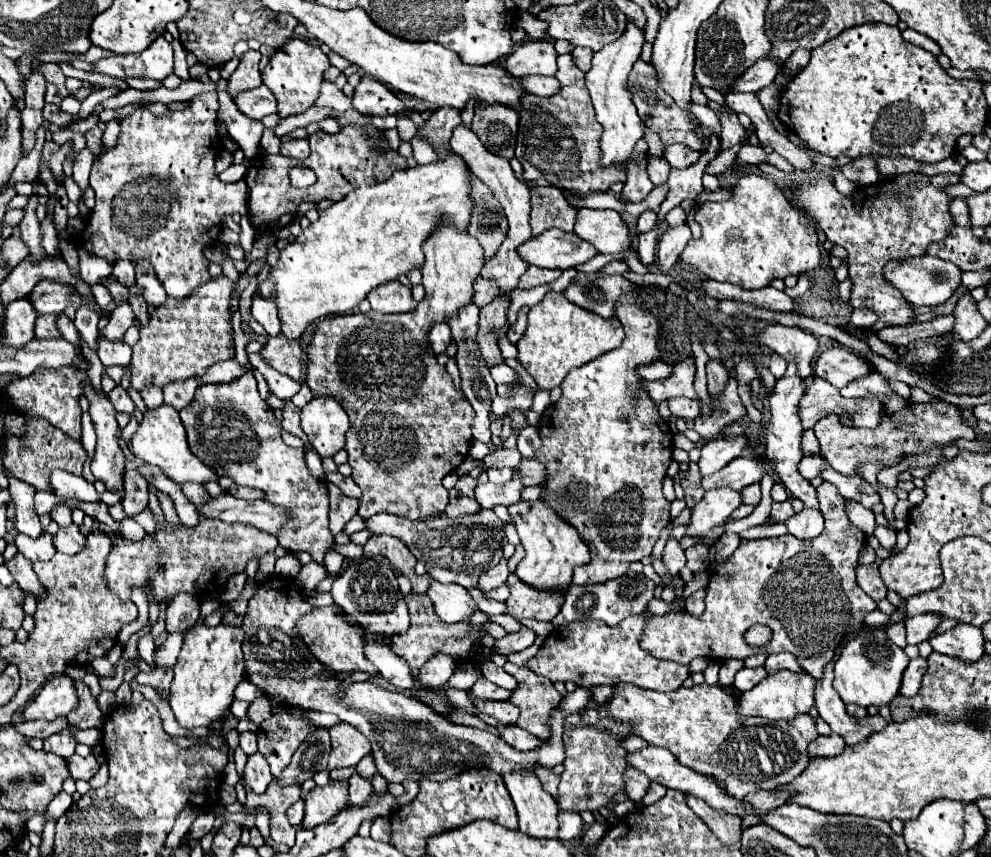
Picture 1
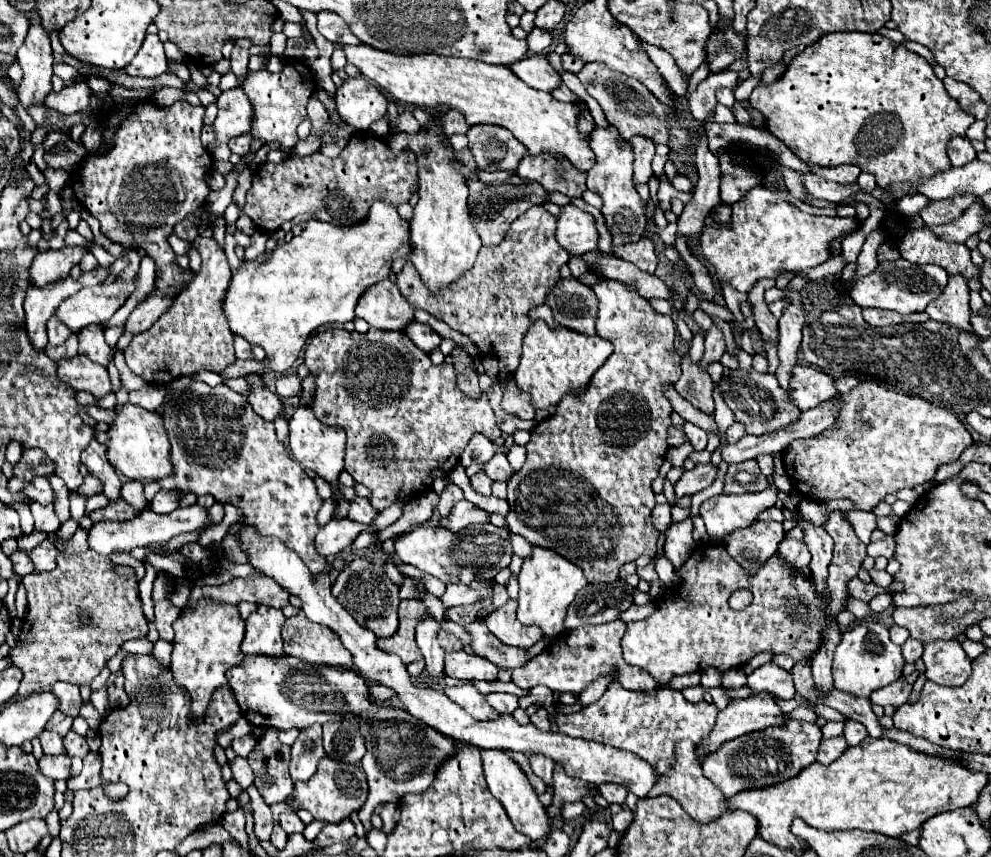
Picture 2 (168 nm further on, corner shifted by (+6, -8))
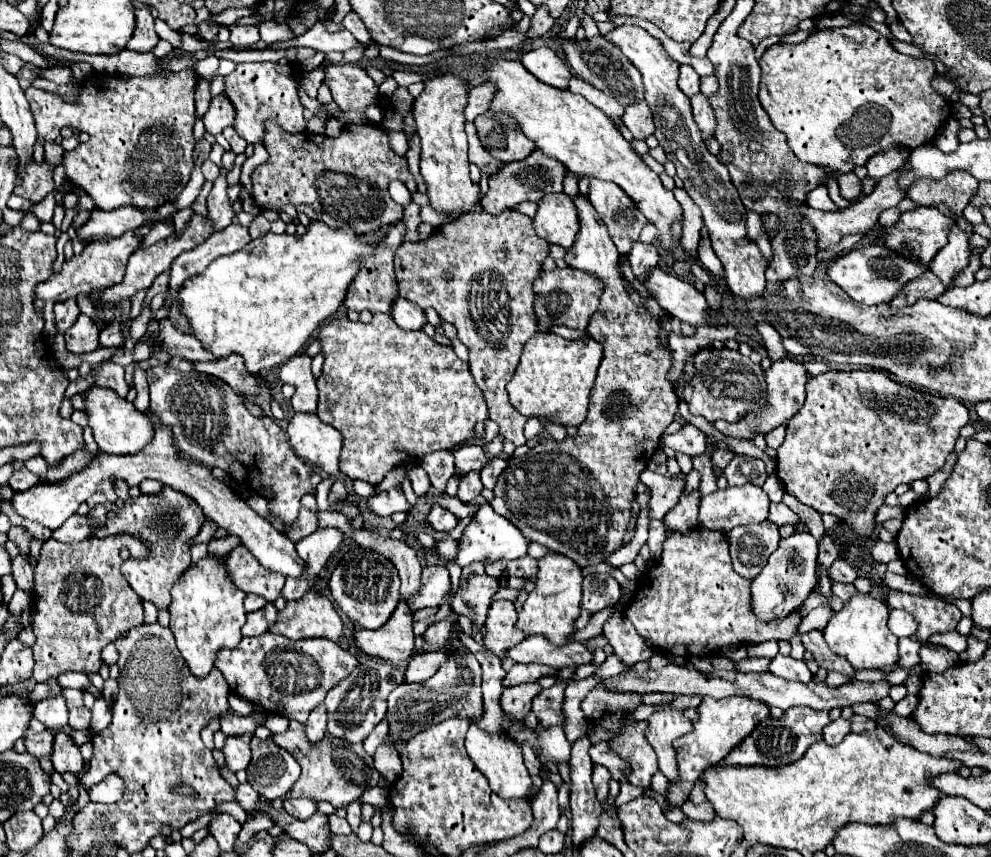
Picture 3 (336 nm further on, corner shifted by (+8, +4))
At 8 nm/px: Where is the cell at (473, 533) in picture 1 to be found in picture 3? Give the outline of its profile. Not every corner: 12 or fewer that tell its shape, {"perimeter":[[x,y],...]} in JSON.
{"perimeter":[[488,502],[442,566],[526,556],[530,540]]}

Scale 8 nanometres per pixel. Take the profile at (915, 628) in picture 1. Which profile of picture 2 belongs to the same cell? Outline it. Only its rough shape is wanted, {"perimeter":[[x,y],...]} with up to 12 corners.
{"perimeter":[[908,638],[902,644],[906,662],[916,664],[922,658],[922,644]]}

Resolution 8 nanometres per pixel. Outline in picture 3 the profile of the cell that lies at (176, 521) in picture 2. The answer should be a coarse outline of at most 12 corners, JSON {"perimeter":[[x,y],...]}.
{"perimeter":[[96,504],[86,516],[70,516],[52,538],[72,544],[94,536],[106,522]]}

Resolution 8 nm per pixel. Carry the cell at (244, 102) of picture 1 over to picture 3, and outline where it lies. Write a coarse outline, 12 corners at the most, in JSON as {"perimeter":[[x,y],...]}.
{"perimeter":[[224,94],[212,98],[204,114],[210,134],[220,134],[234,122],[234,106]]}

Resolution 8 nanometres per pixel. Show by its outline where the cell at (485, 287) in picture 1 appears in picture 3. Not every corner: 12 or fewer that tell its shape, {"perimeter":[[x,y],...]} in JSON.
{"perimeter":[[518,210],[402,242],[402,298],[470,350],[490,420],[522,446],[506,384],[538,330],[550,254]]}

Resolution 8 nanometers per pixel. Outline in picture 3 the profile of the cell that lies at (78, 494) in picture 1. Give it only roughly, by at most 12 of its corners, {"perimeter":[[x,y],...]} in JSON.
{"perimeter":[[26,468],[14,470],[10,486],[30,490],[40,482],[36,474]]}

